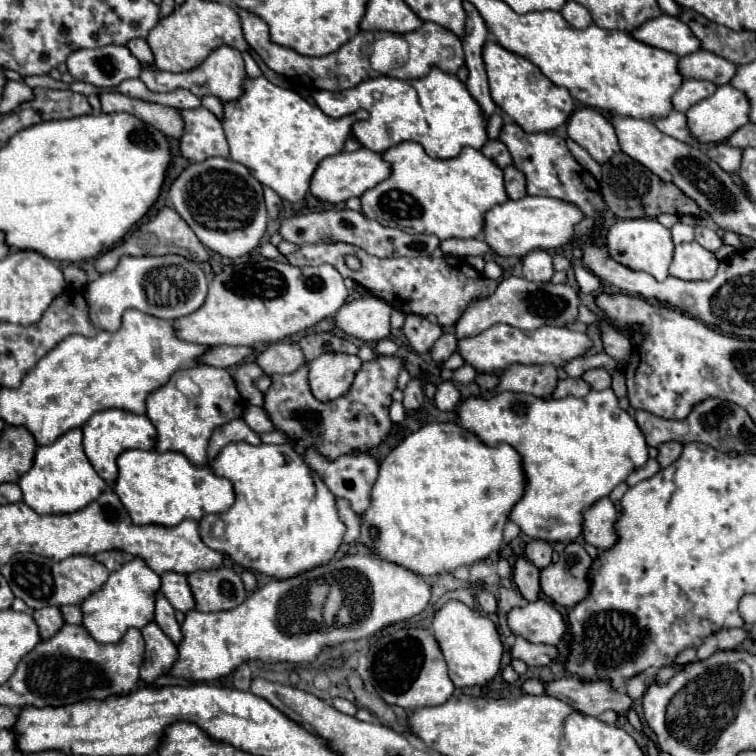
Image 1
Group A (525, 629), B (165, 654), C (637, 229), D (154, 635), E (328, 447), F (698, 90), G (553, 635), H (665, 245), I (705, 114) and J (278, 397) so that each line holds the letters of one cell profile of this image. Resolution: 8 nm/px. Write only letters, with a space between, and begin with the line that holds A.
A G
B D
C H
E J
F
I

